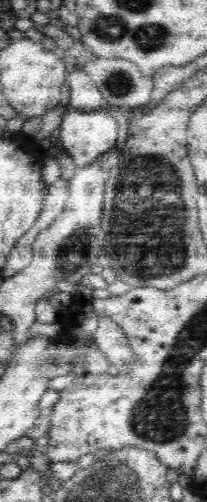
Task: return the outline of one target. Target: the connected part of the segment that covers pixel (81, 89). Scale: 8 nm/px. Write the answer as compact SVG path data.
M72 70L66 76L70 86L69 105L81 112L90 112L105 105L102 93L84 70Z

